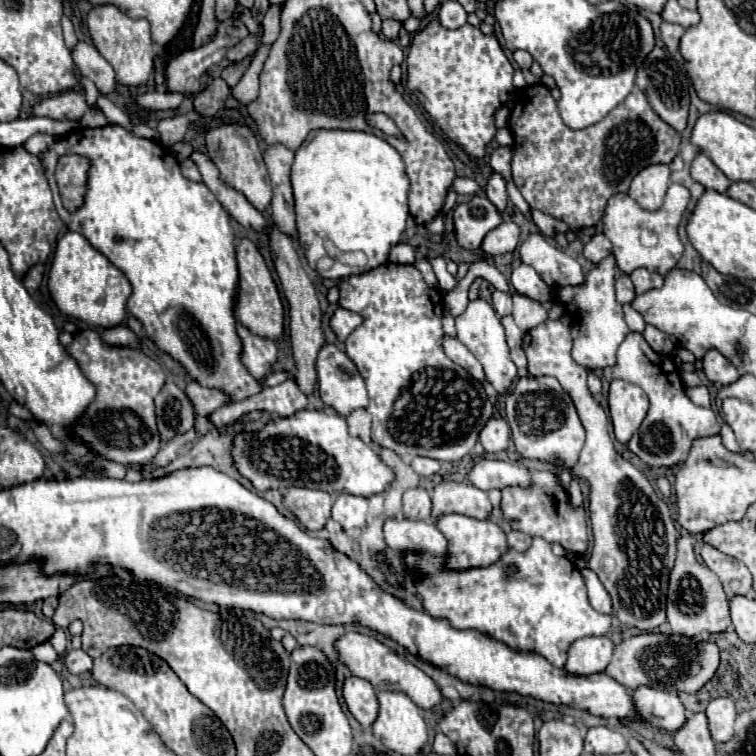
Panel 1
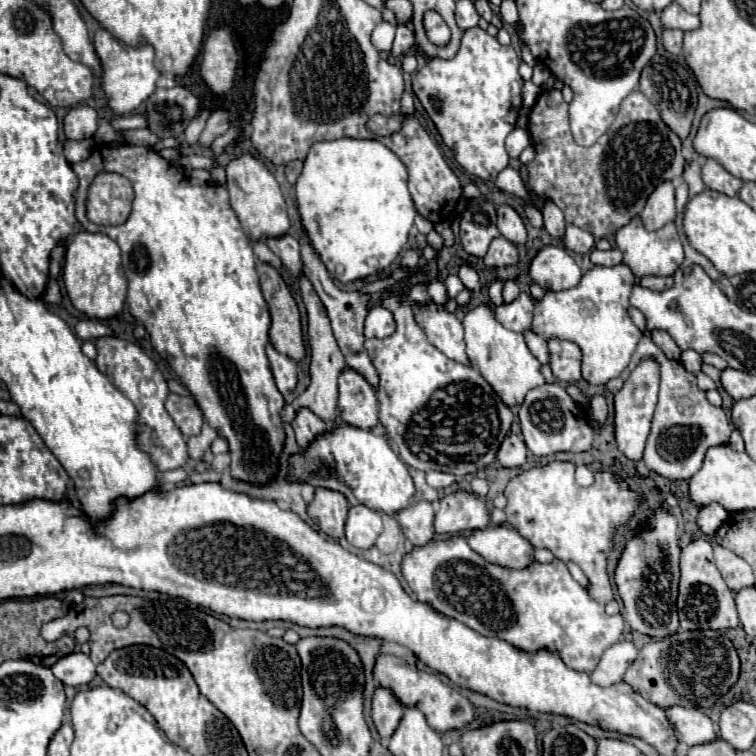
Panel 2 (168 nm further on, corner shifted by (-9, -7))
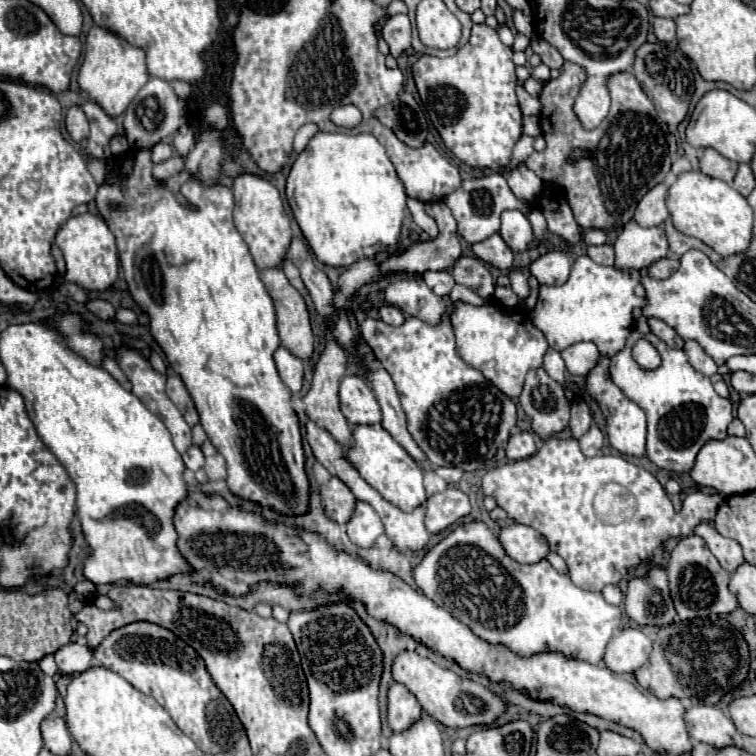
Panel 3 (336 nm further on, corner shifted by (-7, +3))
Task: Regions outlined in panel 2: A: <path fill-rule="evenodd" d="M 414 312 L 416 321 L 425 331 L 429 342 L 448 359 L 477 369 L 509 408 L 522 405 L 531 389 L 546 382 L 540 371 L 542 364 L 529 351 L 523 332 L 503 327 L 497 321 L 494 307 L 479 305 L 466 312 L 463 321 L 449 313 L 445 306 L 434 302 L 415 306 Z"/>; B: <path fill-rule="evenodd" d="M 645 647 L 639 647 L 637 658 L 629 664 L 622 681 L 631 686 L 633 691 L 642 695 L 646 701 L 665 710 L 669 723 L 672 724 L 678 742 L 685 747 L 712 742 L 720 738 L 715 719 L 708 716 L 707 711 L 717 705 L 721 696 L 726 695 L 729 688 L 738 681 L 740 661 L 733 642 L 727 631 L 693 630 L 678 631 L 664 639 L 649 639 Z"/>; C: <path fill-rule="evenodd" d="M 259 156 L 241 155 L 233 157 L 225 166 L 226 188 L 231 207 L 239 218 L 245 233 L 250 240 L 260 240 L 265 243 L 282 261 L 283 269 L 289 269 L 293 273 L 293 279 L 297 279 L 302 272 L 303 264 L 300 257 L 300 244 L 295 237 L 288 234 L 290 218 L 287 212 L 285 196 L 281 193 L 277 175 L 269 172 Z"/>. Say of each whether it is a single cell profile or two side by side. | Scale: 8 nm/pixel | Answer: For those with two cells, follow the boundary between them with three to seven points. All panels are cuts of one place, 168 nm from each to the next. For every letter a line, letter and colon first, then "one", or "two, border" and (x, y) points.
A: two, border (462, 321), (465, 352), (471, 365)
B: two, border (663, 708), (680, 704), (682, 706), (694, 706), (706, 711)
C: two, border (287, 234), (262, 236), (259, 239)

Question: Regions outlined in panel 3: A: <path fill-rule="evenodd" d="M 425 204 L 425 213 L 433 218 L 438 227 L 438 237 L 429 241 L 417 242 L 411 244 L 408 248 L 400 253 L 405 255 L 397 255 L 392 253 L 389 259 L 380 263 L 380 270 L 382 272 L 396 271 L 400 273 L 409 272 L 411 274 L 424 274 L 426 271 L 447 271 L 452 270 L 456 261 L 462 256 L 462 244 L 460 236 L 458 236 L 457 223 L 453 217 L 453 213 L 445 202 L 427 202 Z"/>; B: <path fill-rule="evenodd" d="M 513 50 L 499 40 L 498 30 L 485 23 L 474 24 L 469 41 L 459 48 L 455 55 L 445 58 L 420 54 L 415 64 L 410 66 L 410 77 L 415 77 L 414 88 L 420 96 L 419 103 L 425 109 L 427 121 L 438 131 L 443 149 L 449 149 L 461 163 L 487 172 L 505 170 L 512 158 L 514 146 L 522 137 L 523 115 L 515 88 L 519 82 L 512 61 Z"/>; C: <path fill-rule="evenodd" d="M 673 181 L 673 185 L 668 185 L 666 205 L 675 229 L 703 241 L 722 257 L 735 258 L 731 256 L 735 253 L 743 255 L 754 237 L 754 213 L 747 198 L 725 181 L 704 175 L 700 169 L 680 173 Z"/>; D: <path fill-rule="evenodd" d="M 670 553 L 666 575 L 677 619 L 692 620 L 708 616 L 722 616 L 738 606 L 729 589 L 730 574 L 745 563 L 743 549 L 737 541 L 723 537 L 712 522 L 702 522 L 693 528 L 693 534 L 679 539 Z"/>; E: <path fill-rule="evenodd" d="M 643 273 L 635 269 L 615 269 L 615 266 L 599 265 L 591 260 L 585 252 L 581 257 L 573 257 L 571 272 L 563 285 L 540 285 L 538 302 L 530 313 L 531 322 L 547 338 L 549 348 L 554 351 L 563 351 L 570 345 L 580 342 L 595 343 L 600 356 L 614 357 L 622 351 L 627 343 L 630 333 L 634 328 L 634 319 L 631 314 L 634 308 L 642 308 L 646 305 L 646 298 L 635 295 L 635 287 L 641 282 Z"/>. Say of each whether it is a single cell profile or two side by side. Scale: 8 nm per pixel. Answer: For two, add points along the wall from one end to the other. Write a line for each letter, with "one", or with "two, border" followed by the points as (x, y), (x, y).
A: one
B: one
C: one
D: two, border (693, 534), (698, 535), (702, 539), (716, 560), (730, 573)
E: one

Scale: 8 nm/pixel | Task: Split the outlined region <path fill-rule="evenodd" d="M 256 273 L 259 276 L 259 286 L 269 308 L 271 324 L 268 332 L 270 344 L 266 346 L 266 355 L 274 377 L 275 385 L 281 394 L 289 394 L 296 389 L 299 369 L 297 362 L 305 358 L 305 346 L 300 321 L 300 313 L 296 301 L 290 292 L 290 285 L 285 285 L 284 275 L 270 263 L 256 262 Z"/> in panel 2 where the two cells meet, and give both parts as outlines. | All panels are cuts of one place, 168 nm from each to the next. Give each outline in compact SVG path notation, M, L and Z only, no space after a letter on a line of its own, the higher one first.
M256 262L256 273L259 276L259 286L269 308L271 324L268 332L270 345L275 347L282 355L299 362L305 358L305 346L300 321L300 313L296 301L290 292L290 285L285 285L284 275L279 274L279 270L270 263Z
M267 344L266 355L274 377L275 385L281 394L289 394L296 389L299 369L295 360L282 355L273 345Z

